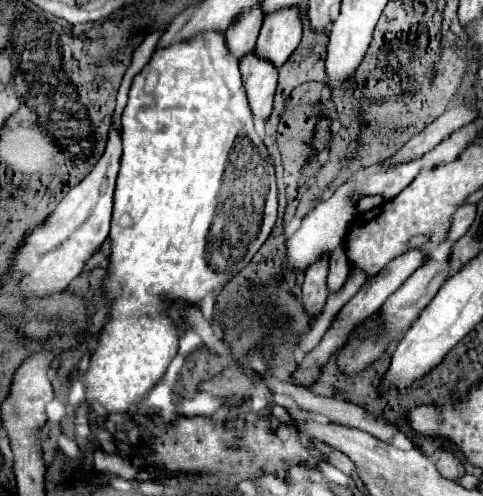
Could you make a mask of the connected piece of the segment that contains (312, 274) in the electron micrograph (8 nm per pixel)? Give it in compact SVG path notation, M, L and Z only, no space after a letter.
M328 258L316 262L314 268L306 272L306 280L302 288L302 304L304 304L306 314L310 316L320 314L326 306L326 298L328 298L326 274L328 274Z

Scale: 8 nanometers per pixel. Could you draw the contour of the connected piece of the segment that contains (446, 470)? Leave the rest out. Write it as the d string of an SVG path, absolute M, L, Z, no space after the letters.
M440 448L440 450L438 450L436 468L438 468L438 472L440 472L444 478L448 478L448 480L454 480L456 476L464 474L464 466L462 466L458 454L456 454L454 450L450 450L450 448Z

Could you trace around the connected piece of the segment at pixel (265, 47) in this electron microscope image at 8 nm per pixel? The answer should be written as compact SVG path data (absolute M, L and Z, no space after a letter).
M298 8L278 10L264 18L254 52L258 58L272 62L274 68L280 68L296 50L300 36L302 22L298 16Z

